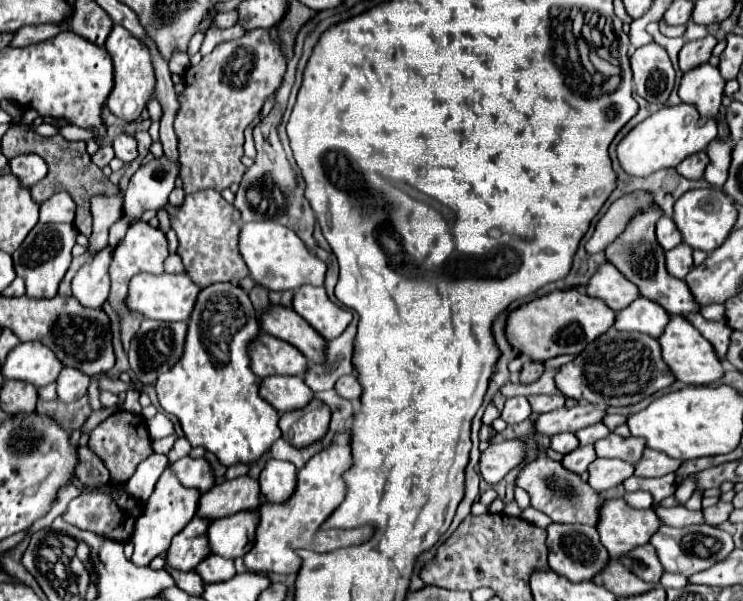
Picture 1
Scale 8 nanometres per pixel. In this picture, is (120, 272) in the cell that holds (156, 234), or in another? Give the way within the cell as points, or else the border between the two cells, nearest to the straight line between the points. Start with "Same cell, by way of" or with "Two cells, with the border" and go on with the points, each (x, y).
Same cell, by way of (133, 252)

